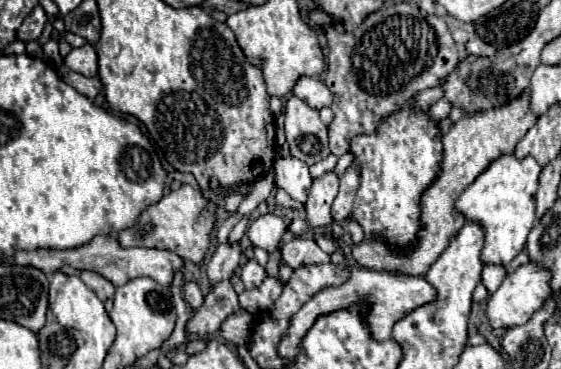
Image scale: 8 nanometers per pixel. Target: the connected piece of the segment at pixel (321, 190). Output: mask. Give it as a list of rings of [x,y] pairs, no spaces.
[[[334,172],[324,174],[322,178],[314,180],[308,200],[306,200],[306,214],[310,226],[328,226],[332,224],[330,206],[338,194],[338,176]]]

